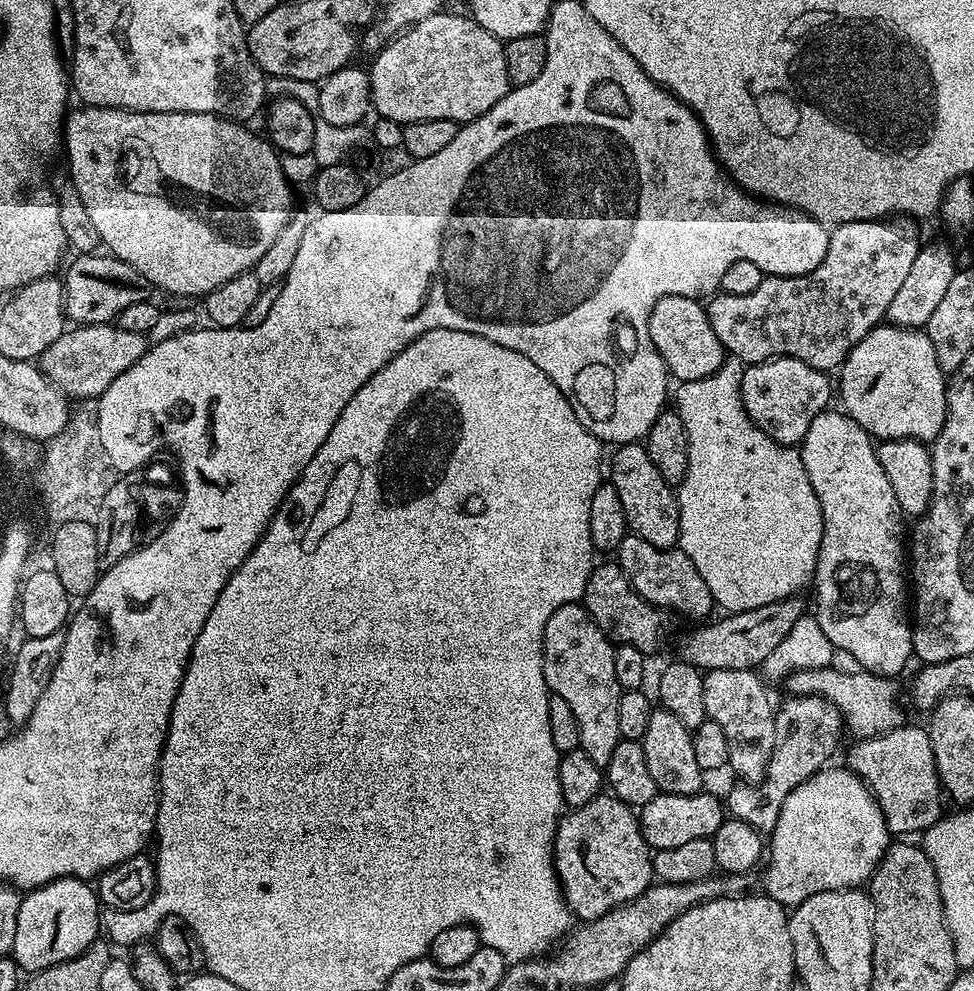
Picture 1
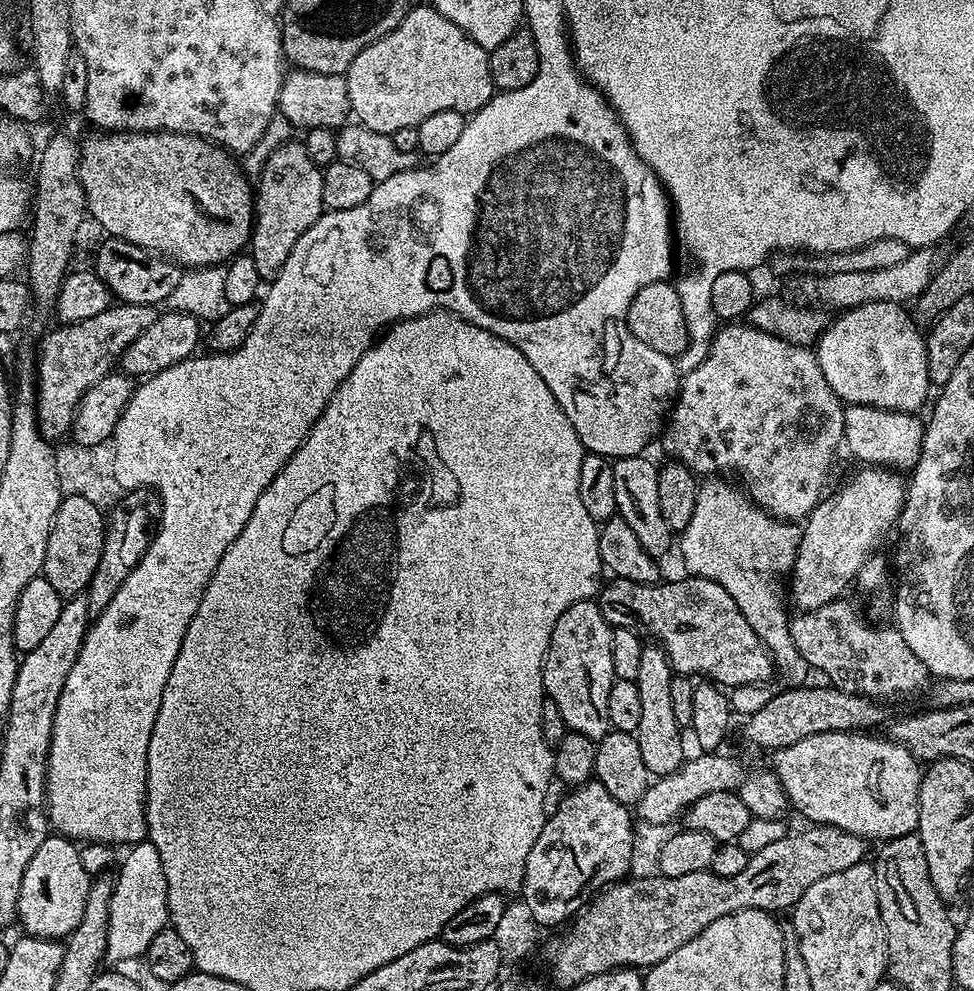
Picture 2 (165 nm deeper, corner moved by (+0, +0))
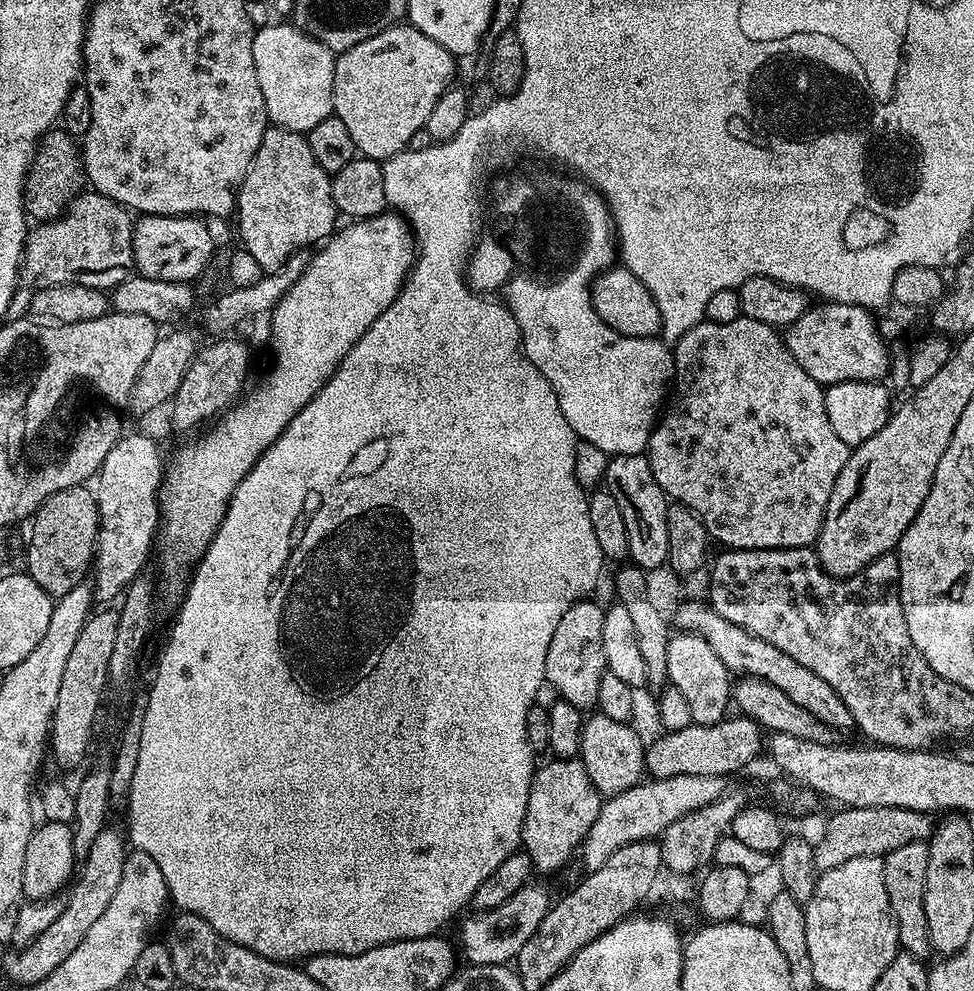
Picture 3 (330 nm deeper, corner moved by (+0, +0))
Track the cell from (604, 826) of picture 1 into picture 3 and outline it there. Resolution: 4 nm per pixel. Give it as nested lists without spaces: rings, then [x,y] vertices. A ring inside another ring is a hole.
[[[549,759],[549,764],[541,763],[532,773],[530,794],[526,802],[526,818],[522,826],[523,851],[530,854],[532,867],[537,873],[556,872],[568,859],[577,855],[578,849],[584,843],[590,826],[594,826],[594,818],[598,818],[598,810],[602,803],[600,791],[590,782],[586,774],[586,766],[579,760]]]

